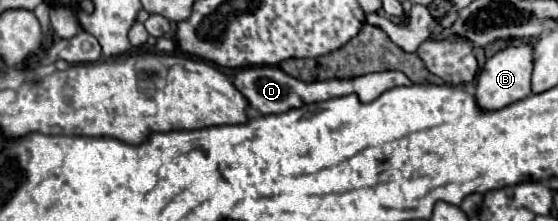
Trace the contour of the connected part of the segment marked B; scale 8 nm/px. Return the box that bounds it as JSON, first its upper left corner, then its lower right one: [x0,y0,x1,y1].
[475,43,533,111]

